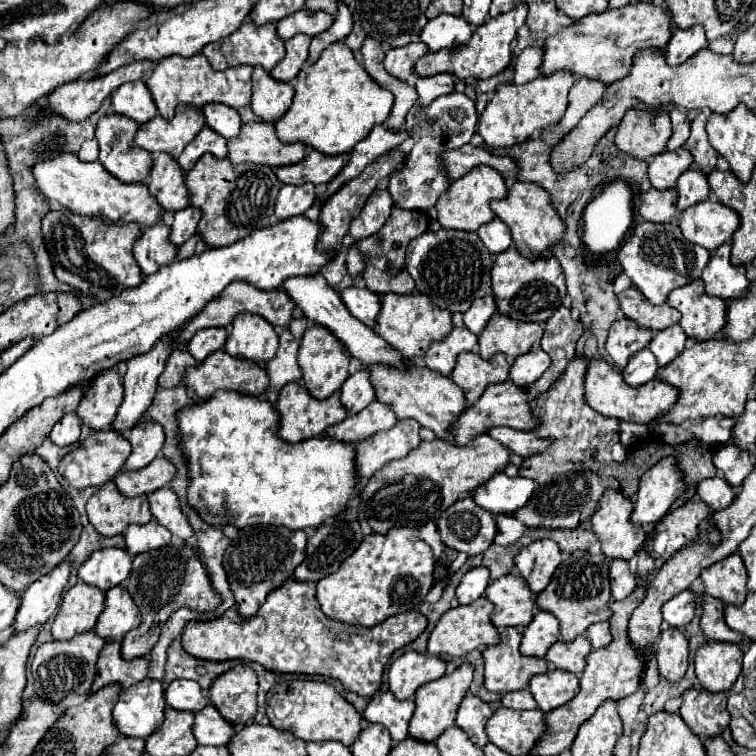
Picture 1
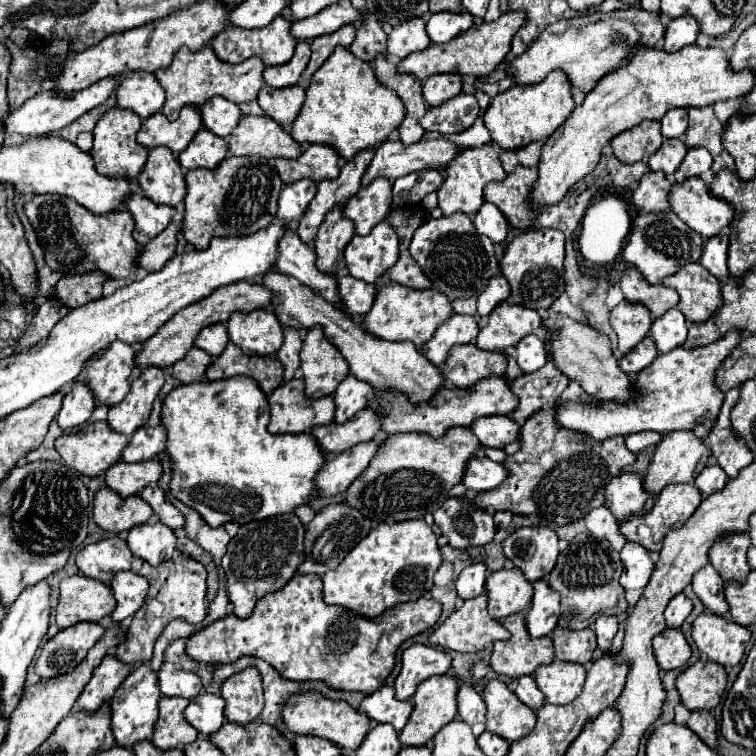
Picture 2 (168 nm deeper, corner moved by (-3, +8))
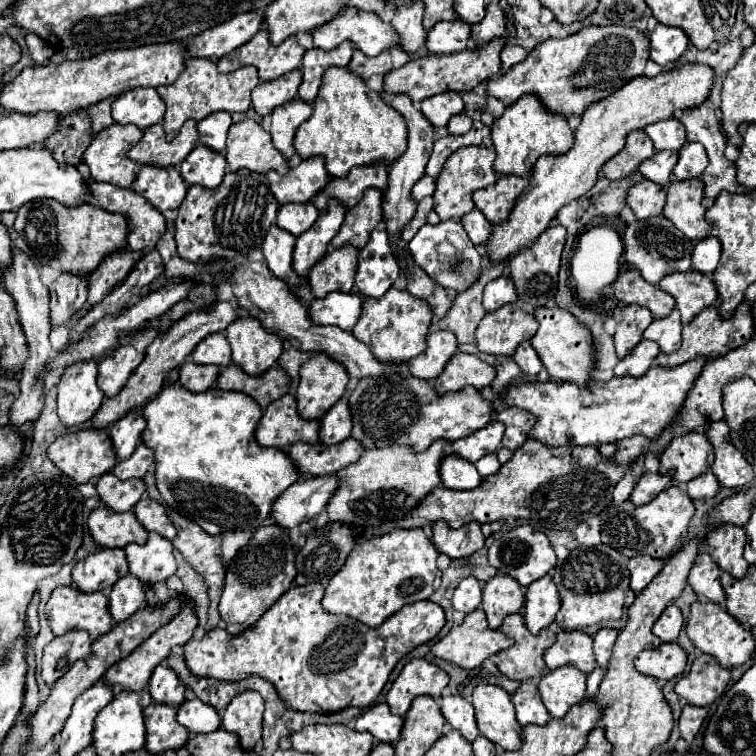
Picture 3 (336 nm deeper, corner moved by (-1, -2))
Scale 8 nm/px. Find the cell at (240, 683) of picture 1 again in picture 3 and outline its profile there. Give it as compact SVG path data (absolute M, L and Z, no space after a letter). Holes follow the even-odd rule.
M243 691L231 699L223 713L223 729L239 737L243 749L253 749L261 737L263 699L257 691Z

